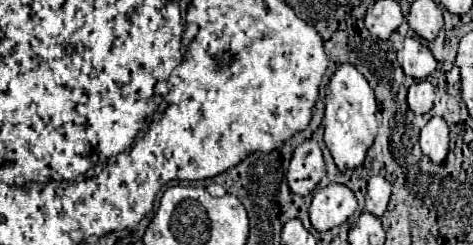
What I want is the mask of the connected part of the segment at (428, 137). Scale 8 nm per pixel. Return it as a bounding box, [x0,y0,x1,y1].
[419,116,449,164]

